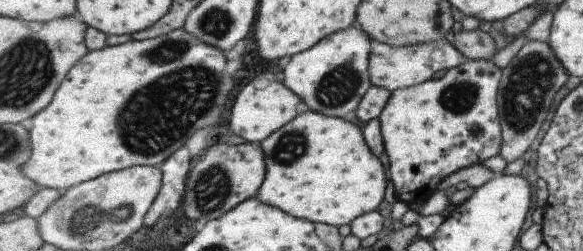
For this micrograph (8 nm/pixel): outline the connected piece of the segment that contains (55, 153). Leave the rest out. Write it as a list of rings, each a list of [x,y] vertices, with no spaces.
[[[184,28],[156,38],[132,40],[125,44],[89,51],[88,55],[68,73],[64,83],[56,91],[52,103],[32,118],[32,127],[29,130],[32,139],[32,157],[24,163],[24,175],[30,177],[34,183],[38,183],[40,188],[65,191],[107,173],[134,166],[163,164],[174,151],[182,149],[196,131],[209,128],[212,132],[213,128],[217,127],[220,115],[226,103],[230,101],[234,89],[232,77],[224,75],[227,61],[226,52],[200,41]]]

